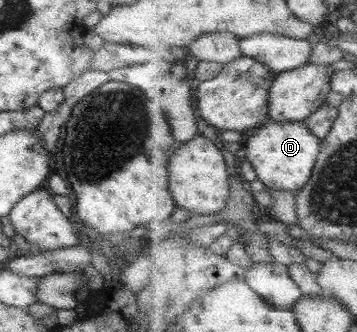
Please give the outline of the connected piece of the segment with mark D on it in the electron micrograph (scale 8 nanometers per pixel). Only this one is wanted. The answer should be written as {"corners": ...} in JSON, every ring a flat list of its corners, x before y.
{"corners":[[271,121,260,126,247,139,247,155,255,168,257,180,261,181,267,190,299,191,312,176,314,166,321,153,322,140,305,125,304,121]]}

